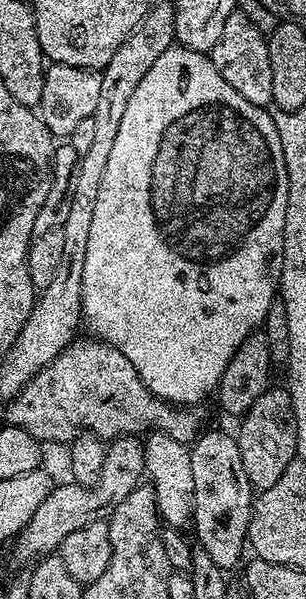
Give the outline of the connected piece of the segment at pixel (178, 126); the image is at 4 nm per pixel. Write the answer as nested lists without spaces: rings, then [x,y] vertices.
[[[174,44],[151,64],[147,71],[147,76],[139,80],[139,85],[135,88],[135,93],[131,96],[131,101],[127,103],[127,108],[123,112],[123,121],[119,123],[119,132],[115,135],[115,144],[111,144],[111,157],[107,160],[107,168],[103,168],[103,184],[99,184],[99,200],[95,200],[95,212],[91,215],[91,233],[87,239],[87,261],[83,264],[83,312],[81,317],[84,325],[89,326],[88,333],[92,337],[100,338],[102,342],[111,344],[131,360],[135,372],[143,380],[143,384],[155,396],[159,396],[164,402],[172,402],[178,408],[197,408],[202,404],[205,397],[212,395],[221,384],[221,377],[231,364],[231,358],[235,356],[237,349],[247,340],[247,336],[254,330],[262,329],[265,325],[265,317],[273,302],[278,301],[279,287],[281,285],[281,268],[278,263],[282,261],[283,252],[283,232],[285,231],[285,221],[287,220],[287,196],[289,195],[289,181],[287,180],[287,164],[283,160],[283,140],[279,140],[279,128],[275,128],[275,120],[272,113],[264,106],[251,104],[251,100],[243,100],[223,76],[219,76],[219,68],[215,68],[212,57],[209,54],[200,54],[198,50],[192,50],[180,44]]]

